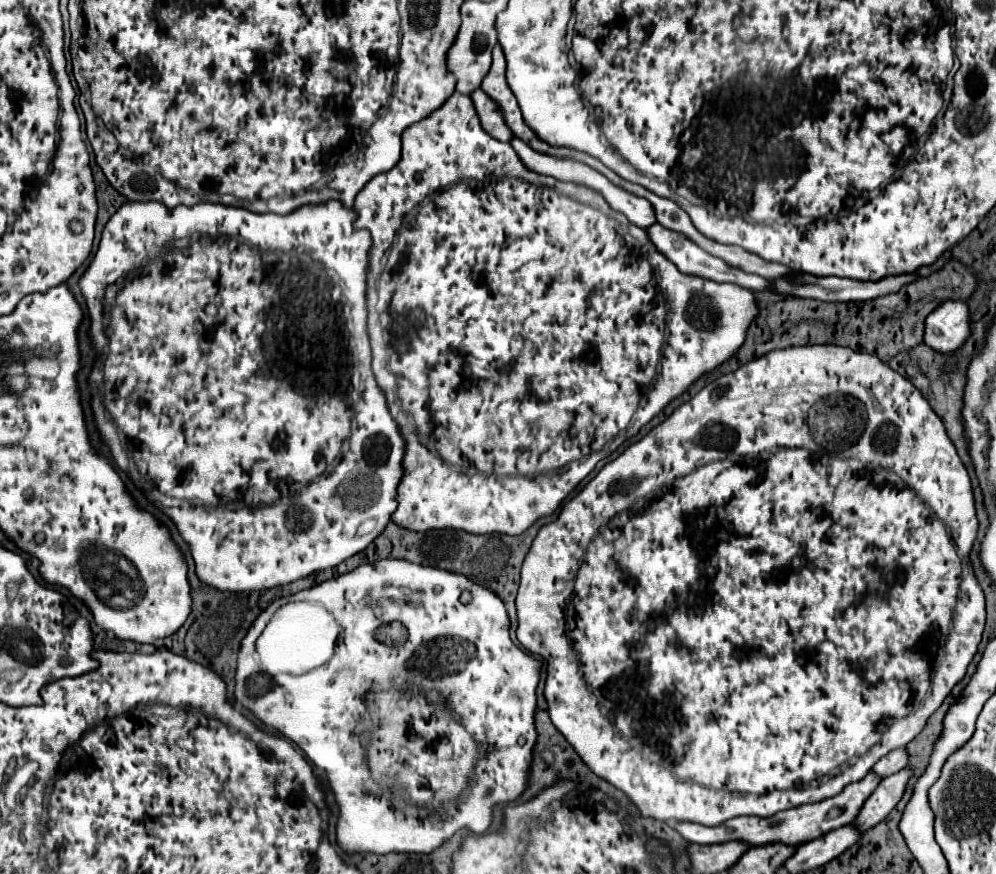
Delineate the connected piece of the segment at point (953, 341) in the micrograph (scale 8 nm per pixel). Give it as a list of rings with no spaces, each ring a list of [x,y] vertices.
[[[943,302],[925,322],[925,344],[941,354],[951,354],[969,336],[969,306],[965,302]]]

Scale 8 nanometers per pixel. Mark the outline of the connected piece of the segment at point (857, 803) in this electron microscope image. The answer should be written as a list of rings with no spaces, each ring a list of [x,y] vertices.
[[[869,772],[863,780],[857,780],[841,790],[841,794],[831,796],[821,802],[797,806],[793,810],[783,810],[781,814],[773,814],[773,818],[757,818],[757,816],[737,816],[733,820],[727,820],[719,826],[703,826],[697,822],[675,822],[675,828],[689,840],[697,844],[719,844],[719,842],[729,842],[729,840],[743,840],[749,842],[751,846],[763,846],[763,844],[773,844],[773,842],[783,842],[783,844],[805,844],[809,840],[815,840],[835,828],[841,828],[849,822],[853,822],[865,804],[865,800],[873,794],[873,790],[879,786],[881,778],[877,774]]]

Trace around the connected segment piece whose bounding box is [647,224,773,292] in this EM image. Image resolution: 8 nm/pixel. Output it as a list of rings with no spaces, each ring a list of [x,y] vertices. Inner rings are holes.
[[[653,224],[647,228],[649,230],[649,236],[651,236],[651,242],[657,246],[657,250],[661,254],[665,254],[683,274],[693,274],[693,276],[701,276],[701,278],[709,278],[709,280],[715,280],[715,282],[733,282],[733,284],[739,284],[743,288],[749,288],[753,292],[763,292],[763,290],[773,290],[773,282],[769,282],[767,278],[761,278],[761,276],[755,276],[755,274],[747,274],[743,272],[741,268],[735,268],[735,266],[729,266],[725,264],[721,258],[717,256],[711,256],[709,252],[701,250],[693,240],[685,238],[685,234],[677,234],[661,224]]]

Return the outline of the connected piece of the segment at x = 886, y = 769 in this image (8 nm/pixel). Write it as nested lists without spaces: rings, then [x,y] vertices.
[[[897,748],[897,750],[891,750],[889,754],[885,754],[873,766],[873,772],[877,772],[881,778],[887,778],[887,776],[903,770],[907,764],[909,764],[909,752],[907,752],[907,748]]]

